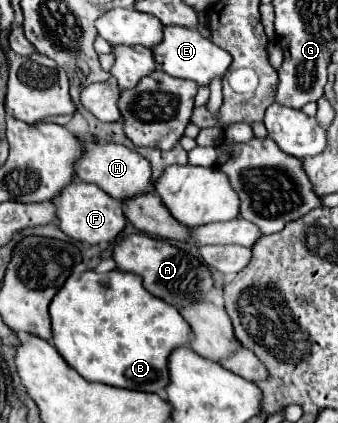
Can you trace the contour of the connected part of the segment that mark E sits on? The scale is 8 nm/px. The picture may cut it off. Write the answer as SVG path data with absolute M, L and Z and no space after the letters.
M165 26L165 38L161 44L153 48L153 56L157 64L175 78L189 78L199 86L209 86L213 78L223 78L227 68L231 66L231 54L213 44L211 40L203 38L195 28L179 28L179 26Z

